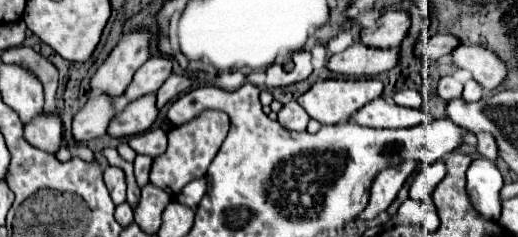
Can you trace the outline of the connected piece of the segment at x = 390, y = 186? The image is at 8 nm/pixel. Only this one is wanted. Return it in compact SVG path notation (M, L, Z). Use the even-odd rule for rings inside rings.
M403 162L403 166L393 166L383 170L383 174L379 174L379 178L375 178L373 186L371 186L371 200L367 204L367 210L363 210L363 214L359 218L375 218L379 212L387 210L391 206L391 202L395 200L397 192L401 190L403 182L407 180L407 176L413 172L415 162Z

